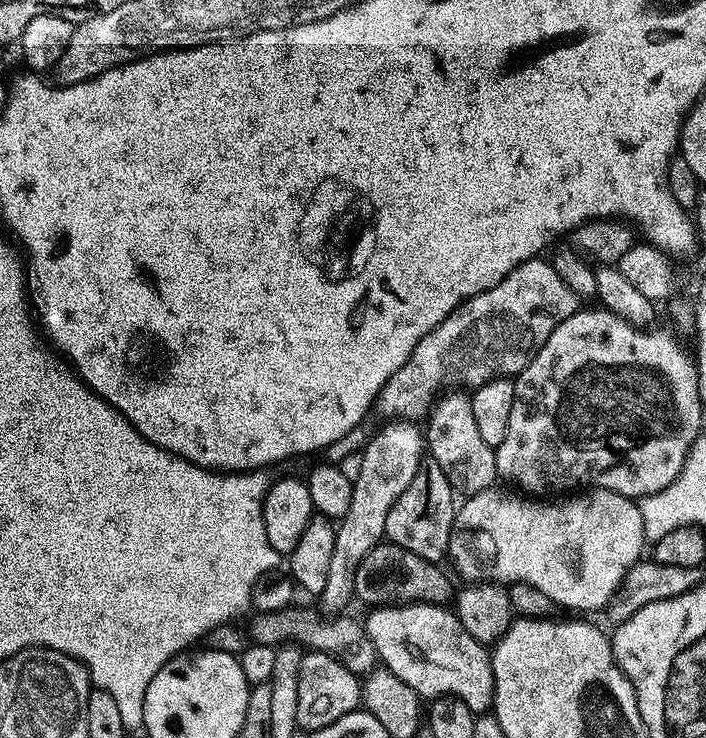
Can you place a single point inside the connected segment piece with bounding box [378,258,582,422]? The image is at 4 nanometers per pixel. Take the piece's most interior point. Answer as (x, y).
(492, 336)

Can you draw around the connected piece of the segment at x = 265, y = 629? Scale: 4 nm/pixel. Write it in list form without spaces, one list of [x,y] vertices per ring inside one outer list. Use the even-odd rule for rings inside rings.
[[[289,606],[273,612],[256,612],[252,620],[251,643],[276,648],[278,645],[295,641],[308,650],[325,652],[341,660],[346,670],[357,674],[366,674],[377,665],[378,657],[370,638],[364,633],[363,623],[351,620],[348,614],[341,614],[335,619],[321,618],[315,607],[296,608]]]

